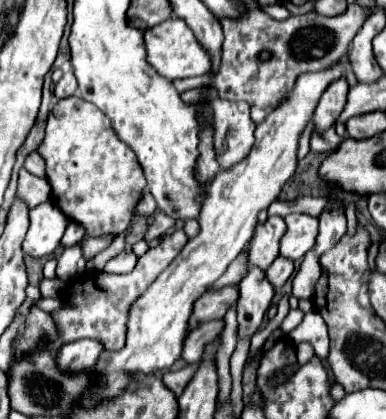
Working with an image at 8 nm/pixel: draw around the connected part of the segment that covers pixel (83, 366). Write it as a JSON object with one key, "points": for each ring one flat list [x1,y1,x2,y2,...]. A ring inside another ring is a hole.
{"points":[[76,340,70,344,64,344,58,350,56,364,60,372,74,374,74,372,84,372,96,364,96,358,102,352,102,344,98,340]]}

